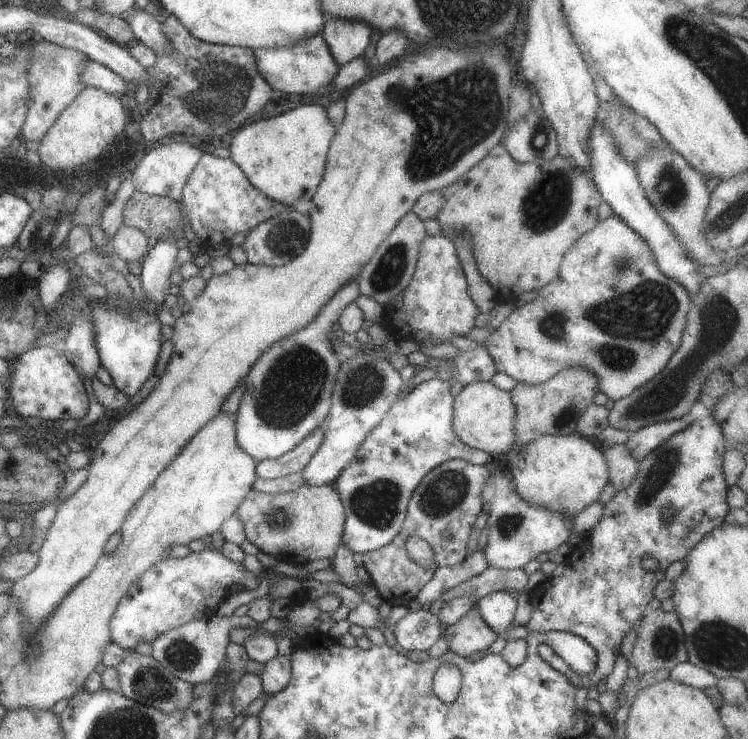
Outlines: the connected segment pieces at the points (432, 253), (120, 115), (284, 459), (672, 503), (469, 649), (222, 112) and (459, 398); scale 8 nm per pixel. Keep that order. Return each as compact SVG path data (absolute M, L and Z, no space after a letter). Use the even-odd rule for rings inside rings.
M431 227L419 244L411 278L400 290L400 295L388 300L380 325L393 339L411 338L420 351L449 343L453 336L465 336L475 327L473 320L478 314L467 294L466 281L452 242Z
M85 87L57 115L47 132L39 139L36 152L40 162L54 170L74 169L97 158L123 130L125 112L119 98L95 87Z
M325 420L314 428L305 439L301 439L295 446L272 459L263 459L256 462L254 475L257 478L274 479L298 473L315 454L321 444L325 428Z
M711 415L693 419L687 426L684 426L679 430L678 433L672 434L669 438L666 438L657 448L654 448L641 460L638 460L638 471L636 472L635 478L629 483L629 486L626 486L623 490L614 492L613 497L603 505L603 512L601 513L601 516L599 517L600 520L598 520L597 524L584 534L580 544L570 547L570 552L564 560L565 570L563 570L559 576L546 578L544 582L541 582L541 584L528 593L528 601L531 605L531 616L529 616L529 620L527 620L527 624L524 626L527 632L531 632L531 634L535 634L535 632L563 632L571 634L585 640L587 644L595 650L595 654L597 654L593 672L579 676L579 674L571 672L571 670L563 663L563 660L558 658L557 654L555 654L547 644L542 642L536 645L537 654L539 654L541 660L543 660L551 669L559 672L576 690L579 688L585 688L588 691L593 690L600 680L607 678L613 668L614 660L618 655L622 638L632 629L635 621L640 620L643 616L642 612L645 606L653 599L652 590L655 587L655 584L658 584L664 579L664 571L667 569L667 566L679 559L683 559L687 555L687 552L689 552L699 540L703 539L703 536L706 536L713 528L715 528L715 526L719 526L719 524L723 523L727 512L729 512L729 507L725 501L725 493L728 490L728 486L725 484L722 473L722 454L726 449L721 427L712 419ZM646 557L655 559L655 562L658 564L655 570L646 571L640 567L642 559Z
M475 606L446 626L442 634L448 650L464 659L474 652L485 650L498 635L483 622Z
M173 15L160 20L161 30L170 48L167 53L155 53L155 62L145 69L148 96L145 104L137 110L138 131L143 140L157 142L167 134L225 136L240 127L246 118L262 111L265 103L271 99L272 88L257 72L251 49L197 40Z
M489 381L467 383L454 390L451 426L455 436L466 444L489 453L493 457L514 446L515 407L509 391L501 390Z

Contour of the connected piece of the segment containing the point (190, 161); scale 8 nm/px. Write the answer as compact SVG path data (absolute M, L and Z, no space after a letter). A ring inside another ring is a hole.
M171 141L168 144L159 144L157 148L150 149L142 155L127 176L135 191L169 197L178 202L185 180L202 154L198 148L194 148L189 143Z

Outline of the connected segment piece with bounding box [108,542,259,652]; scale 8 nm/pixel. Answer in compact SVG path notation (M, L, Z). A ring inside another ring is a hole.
M214 542L200 551L190 552L184 558L169 557L143 572L140 580L137 579L131 585L130 591L118 600L108 622L110 640L125 652L133 651L139 641L151 644L156 636L162 635L165 631L188 623L190 620L208 618L213 615L219 600L227 596L229 588L238 583L247 586L247 588L243 588L244 590L257 587L259 582L254 580L249 571L223 556L222 543L216 546L216 542Z

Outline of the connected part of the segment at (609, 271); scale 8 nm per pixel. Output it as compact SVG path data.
M611 214L569 247L554 278L538 290L533 300L520 307L516 305L483 344L496 370L517 383L538 385L563 368L583 367L596 376L596 390L616 401L652 379L675 352L690 300L686 289L657 268L648 244Z

